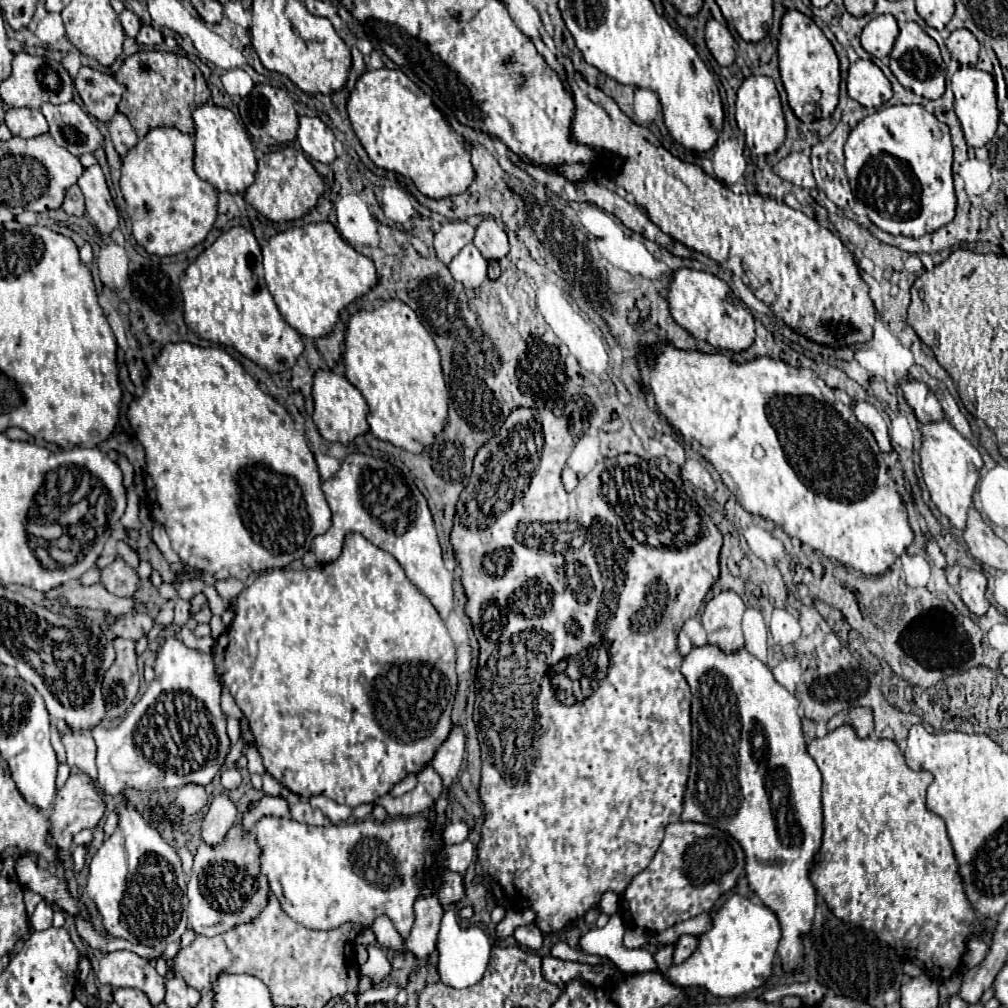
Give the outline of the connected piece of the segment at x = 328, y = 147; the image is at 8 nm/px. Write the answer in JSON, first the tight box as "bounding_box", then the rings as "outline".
{"bounding_box":[297,117,335,163],"outline":[[[299,117],[297,141],[303,153],[321,163],[335,161],[335,135],[319,117]]]}

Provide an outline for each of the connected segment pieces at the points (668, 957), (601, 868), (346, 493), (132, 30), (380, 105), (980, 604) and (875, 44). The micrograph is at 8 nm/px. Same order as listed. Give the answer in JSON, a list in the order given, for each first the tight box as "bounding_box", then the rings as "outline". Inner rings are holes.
[{"bounding_box":[655,943,675,973],"outline":[[[671,943],[671,945],[661,947],[661,949],[655,953],[655,961],[657,961],[661,973],[665,973],[665,971],[673,965],[673,949],[675,949],[675,945]]]},{"bounding_box":[451,407,721,933],"outline":[[[519,407],[517,413],[505,419],[501,429],[489,439],[489,443],[485,443],[485,447],[479,447],[473,459],[473,471],[469,483],[457,499],[455,519],[451,529],[451,545],[455,549],[455,559],[461,567],[461,583],[467,595],[465,613],[471,619],[475,637],[479,641],[477,679],[481,687],[477,693],[473,719],[479,731],[477,735],[483,759],[481,803],[485,821],[481,829],[481,841],[477,845],[477,857],[483,871],[489,873],[517,905],[523,905],[519,909],[527,907],[535,911],[537,915],[535,925],[543,933],[561,931],[571,921],[581,919],[593,905],[597,905],[601,893],[609,889],[615,893],[623,893],[625,887],[631,883],[631,879],[639,871],[643,871],[653,859],[663,839],[665,827],[673,821],[679,821],[681,817],[683,795],[689,775],[689,761],[691,761],[691,717],[689,717],[691,691],[689,685],[685,683],[685,677],[679,671],[683,657],[677,651],[677,633],[687,617],[695,617],[695,613],[703,605],[709,587],[719,577],[719,551],[721,551],[719,529],[691,497],[687,497],[681,489],[677,491],[677,487],[657,467],[651,467],[645,459],[633,453],[623,453],[613,459],[599,461],[593,467],[593,471],[583,479],[583,483],[579,483],[577,491],[571,493],[565,491],[559,475],[565,467],[565,461],[572,453],[575,439],[585,431],[587,425],[589,419],[575,421],[573,413],[555,417],[552,409],[547,407],[542,409]],[[549,523],[559,523],[559,531],[541,529],[543,525]],[[561,661],[573,663],[579,675],[567,669],[567,681],[561,681],[559,685],[559,681],[551,681],[551,675],[553,667],[557,667]]]},{"bounding_box":[313,453,453,619],"outline":[[[351,453],[341,461],[339,471],[321,483],[321,489],[331,509],[333,523],[325,535],[317,535],[317,539],[313,539],[313,553],[317,561],[335,561],[341,553],[343,537],[349,531],[361,533],[373,545],[391,553],[405,569],[407,579],[435,605],[439,615],[447,619],[453,609],[453,575],[443,565],[443,553],[431,511],[413,479],[405,477],[403,481],[401,469],[393,467],[389,461],[373,455]]]},{"bounding_box":[119,9,141,37],"outline":[[[125,9],[125,11],[119,15],[119,19],[121,19],[121,25],[123,25],[125,35],[127,35],[127,37],[137,37],[137,33],[139,33],[139,29],[141,29],[139,17],[137,17],[133,11]]]},{"bounding_box":[347,69,473,199],"outline":[[[399,69],[365,71],[347,101],[349,119],[371,161],[411,179],[431,199],[461,195],[473,183],[471,151],[433,101]]]},{"bounding_box":[961,569,989,615],"outline":[[[963,569],[961,571],[961,599],[965,601],[965,605],[971,609],[971,613],[975,615],[985,615],[989,609],[989,601],[985,597],[987,591],[987,577],[981,571],[971,571],[971,569]]]},{"bounding_box":[861,15,899,59],"outline":[[[879,15],[867,23],[861,33],[861,45],[867,53],[883,59],[891,53],[893,41],[899,35],[899,27],[893,15]]]}]

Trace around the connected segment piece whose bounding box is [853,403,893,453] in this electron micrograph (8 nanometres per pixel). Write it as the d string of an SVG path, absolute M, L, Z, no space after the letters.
M855 403L855 417L875 435L877 443L879 443L879 449L883 453L889 453L893 447L889 443L889 435L887 435L887 425L885 425L885 419L881 417L881 413L869 405L869 403Z

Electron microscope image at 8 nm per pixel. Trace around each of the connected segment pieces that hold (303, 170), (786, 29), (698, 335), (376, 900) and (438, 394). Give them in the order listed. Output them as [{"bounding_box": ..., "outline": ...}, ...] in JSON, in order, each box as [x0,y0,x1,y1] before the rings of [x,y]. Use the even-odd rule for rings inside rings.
[{"bounding_box":[243,147,325,223],"outline":[[[285,147],[279,151],[265,153],[257,161],[255,181],[243,191],[243,197],[251,207],[255,207],[267,219],[283,223],[283,221],[299,219],[307,211],[311,211],[317,205],[323,191],[325,191],[323,179],[317,175],[317,171],[307,161],[307,157],[293,147]]]},{"bounding_box":[779,9,841,123],"outline":[[[795,9],[787,11],[781,21],[779,69],[789,97],[789,105],[803,123],[829,117],[835,111],[839,103],[839,83],[841,83],[837,53],[829,43],[829,39],[823,35],[823,31],[815,25],[815,21]]]},{"bounding_box":[669,267,755,353],"outline":[[[685,267],[677,269],[673,273],[669,305],[677,325],[685,327],[695,339],[703,339],[715,349],[725,349],[729,353],[743,353],[753,345],[755,339],[753,315],[733,295],[729,285],[709,271],[695,271]]]},{"bounding_box":[255,817,441,937],"outline":[[[261,817],[255,823],[255,837],[261,847],[261,873],[267,875],[271,893],[293,921],[309,929],[337,929],[347,921],[367,925],[373,923],[377,915],[389,915],[399,935],[407,937],[415,919],[415,899],[435,891],[431,877],[419,887],[419,873],[433,871],[435,853],[441,849],[437,831],[421,817],[401,817],[383,823],[365,819],[327,827],[311,827],[307,823],[297,823],[291,817]],[[367,871],[373,871],[375,877],[369,877]]]},{"bounding_box":[343,299,447,453],"outline":[[[389,299],[373,311],[357,311],[349,317],[343,345],[345,375],[367,401],[371,433],[421,453],[447,425],[447,387],[435,341],[415,311],[399,299]]]}]

